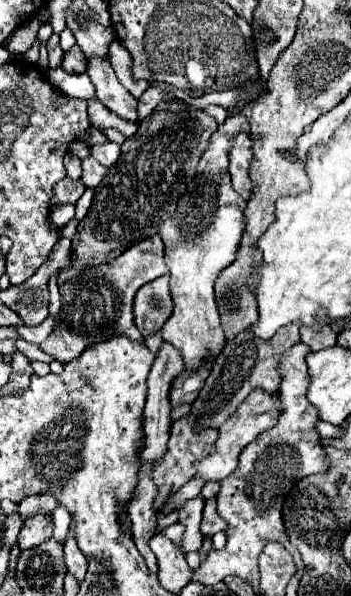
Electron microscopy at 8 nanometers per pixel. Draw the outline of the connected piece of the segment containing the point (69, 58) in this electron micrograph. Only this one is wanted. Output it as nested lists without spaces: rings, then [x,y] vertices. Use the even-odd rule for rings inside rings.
[[[73,45],[73,47],[64,54],[61,67],[63,67],[67,73],[85,73],[87,61],[85,61],[85,55],[81,53],[81,49],[79,49],[77,45]]]

